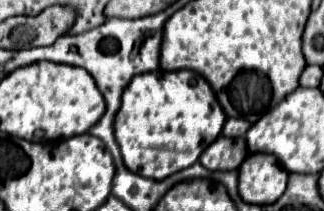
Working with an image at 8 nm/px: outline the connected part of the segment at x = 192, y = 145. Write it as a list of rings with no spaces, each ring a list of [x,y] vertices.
[[[157,70],[135,76],[125,88],[121,108],[115,118],[115,138],[117,144],[121,146],[125,166],[131,172],[153,180],[165,180],[167,176],[193,166],[199,160],[201,152],[205,152],[205,148],[209,148],[209,144],[217,140],[225,120],[227,116],[225,112],[221,112],[221,104],[217,104],[213,88],[209,88],[209,82],[201,74],[191,70],[177,70],[177,72]]]

